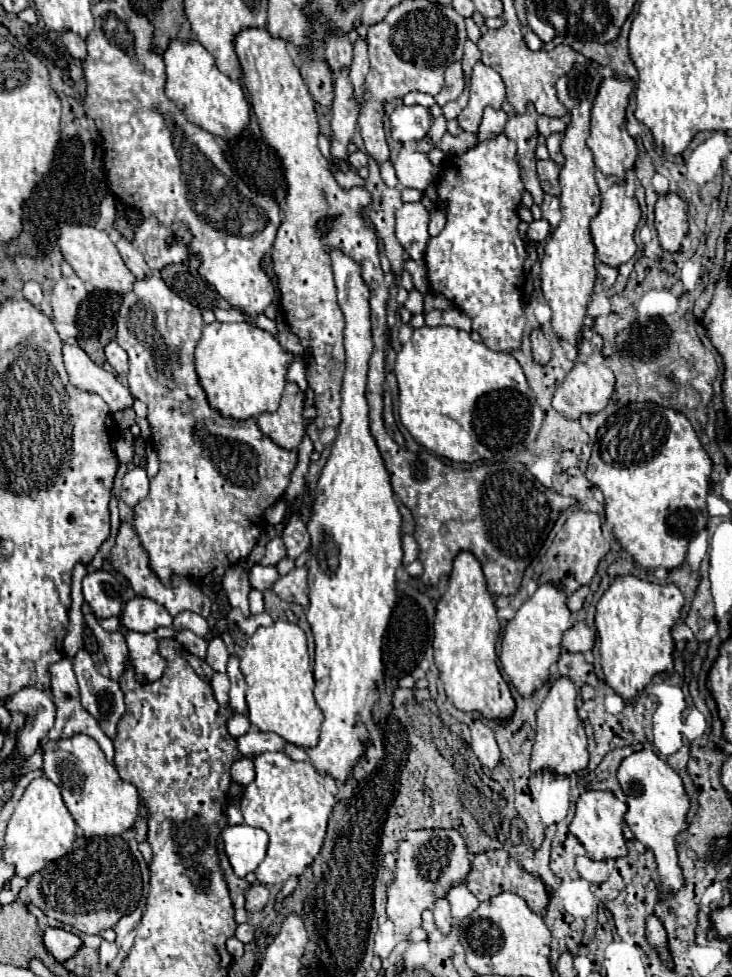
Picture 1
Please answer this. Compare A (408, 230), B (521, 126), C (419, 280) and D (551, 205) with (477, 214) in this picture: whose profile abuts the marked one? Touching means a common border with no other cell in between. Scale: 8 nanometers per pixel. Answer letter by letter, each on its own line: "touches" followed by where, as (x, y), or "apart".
A: touches (426, 247)
B: touches (516, 158)
C: touches (426, 274)
D: apart

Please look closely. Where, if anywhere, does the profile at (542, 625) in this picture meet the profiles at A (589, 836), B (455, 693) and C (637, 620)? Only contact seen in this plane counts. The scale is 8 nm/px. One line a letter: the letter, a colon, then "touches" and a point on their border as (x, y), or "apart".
A: apart
B: touches (504, 676)
C: apart

